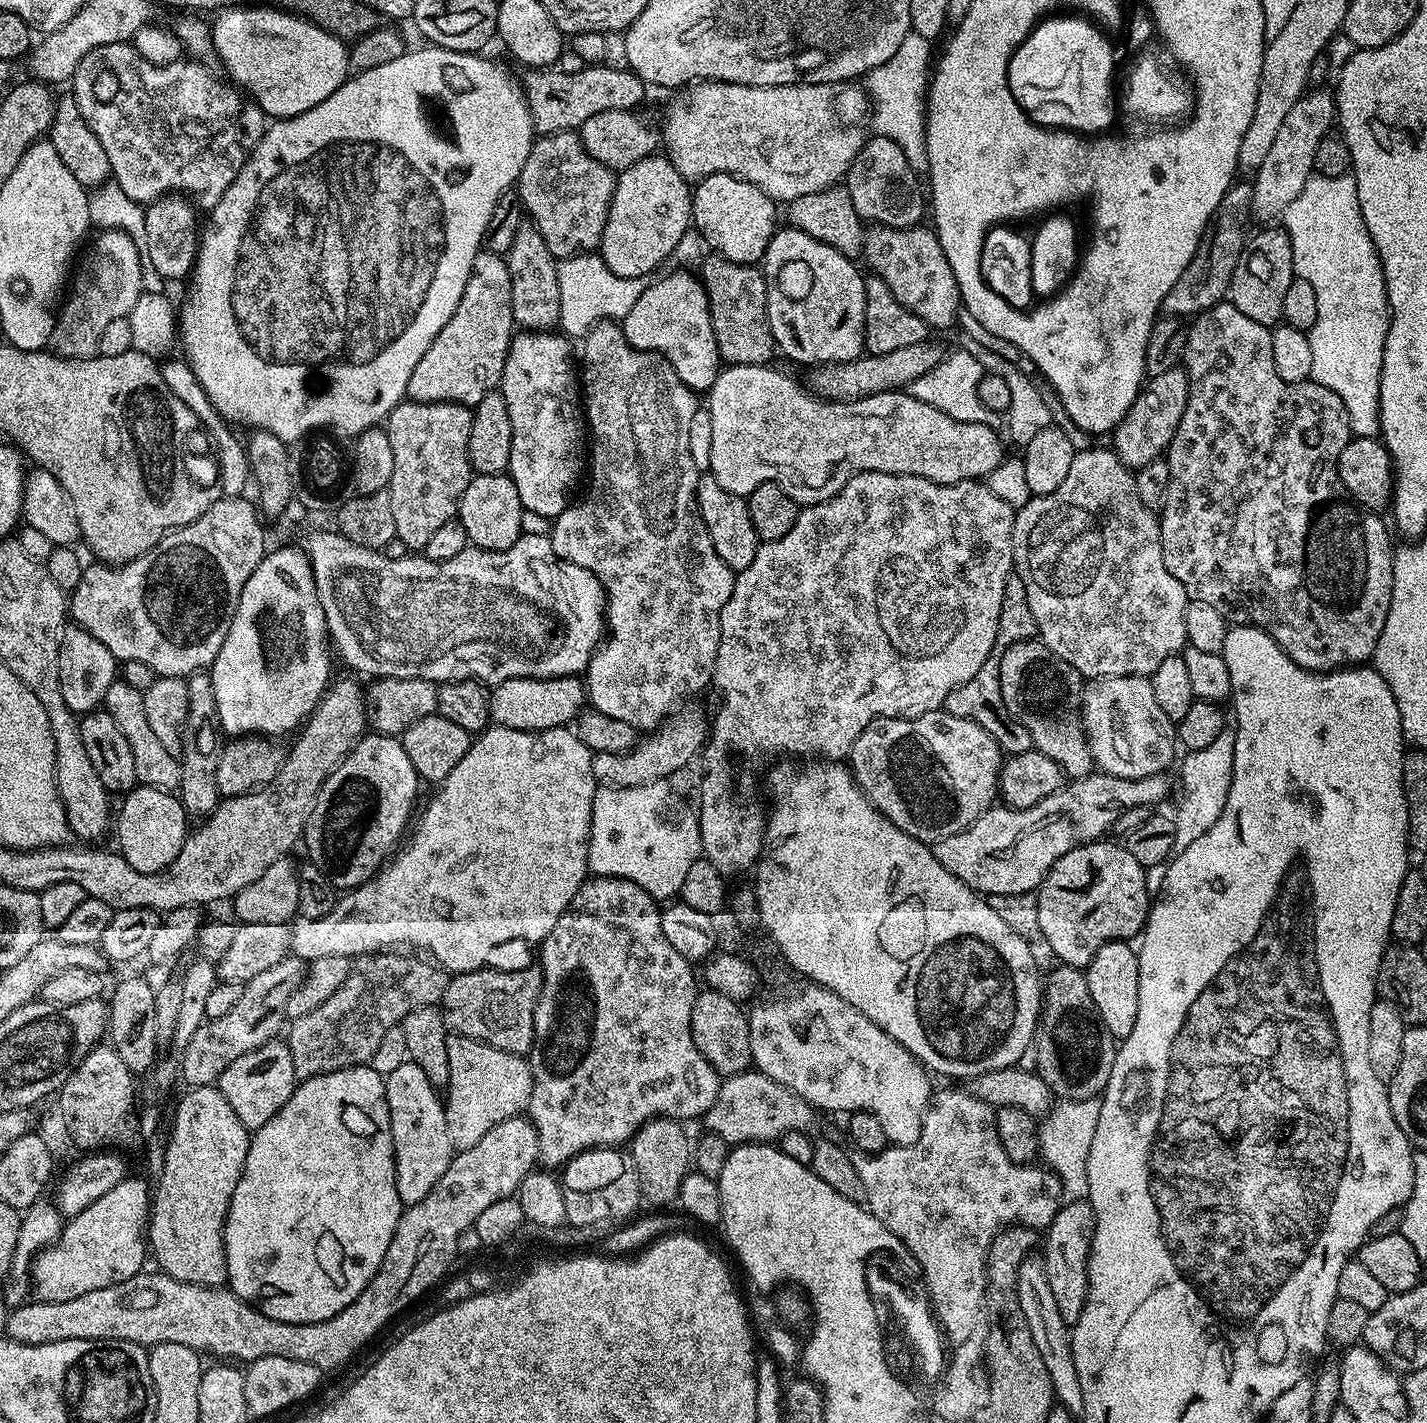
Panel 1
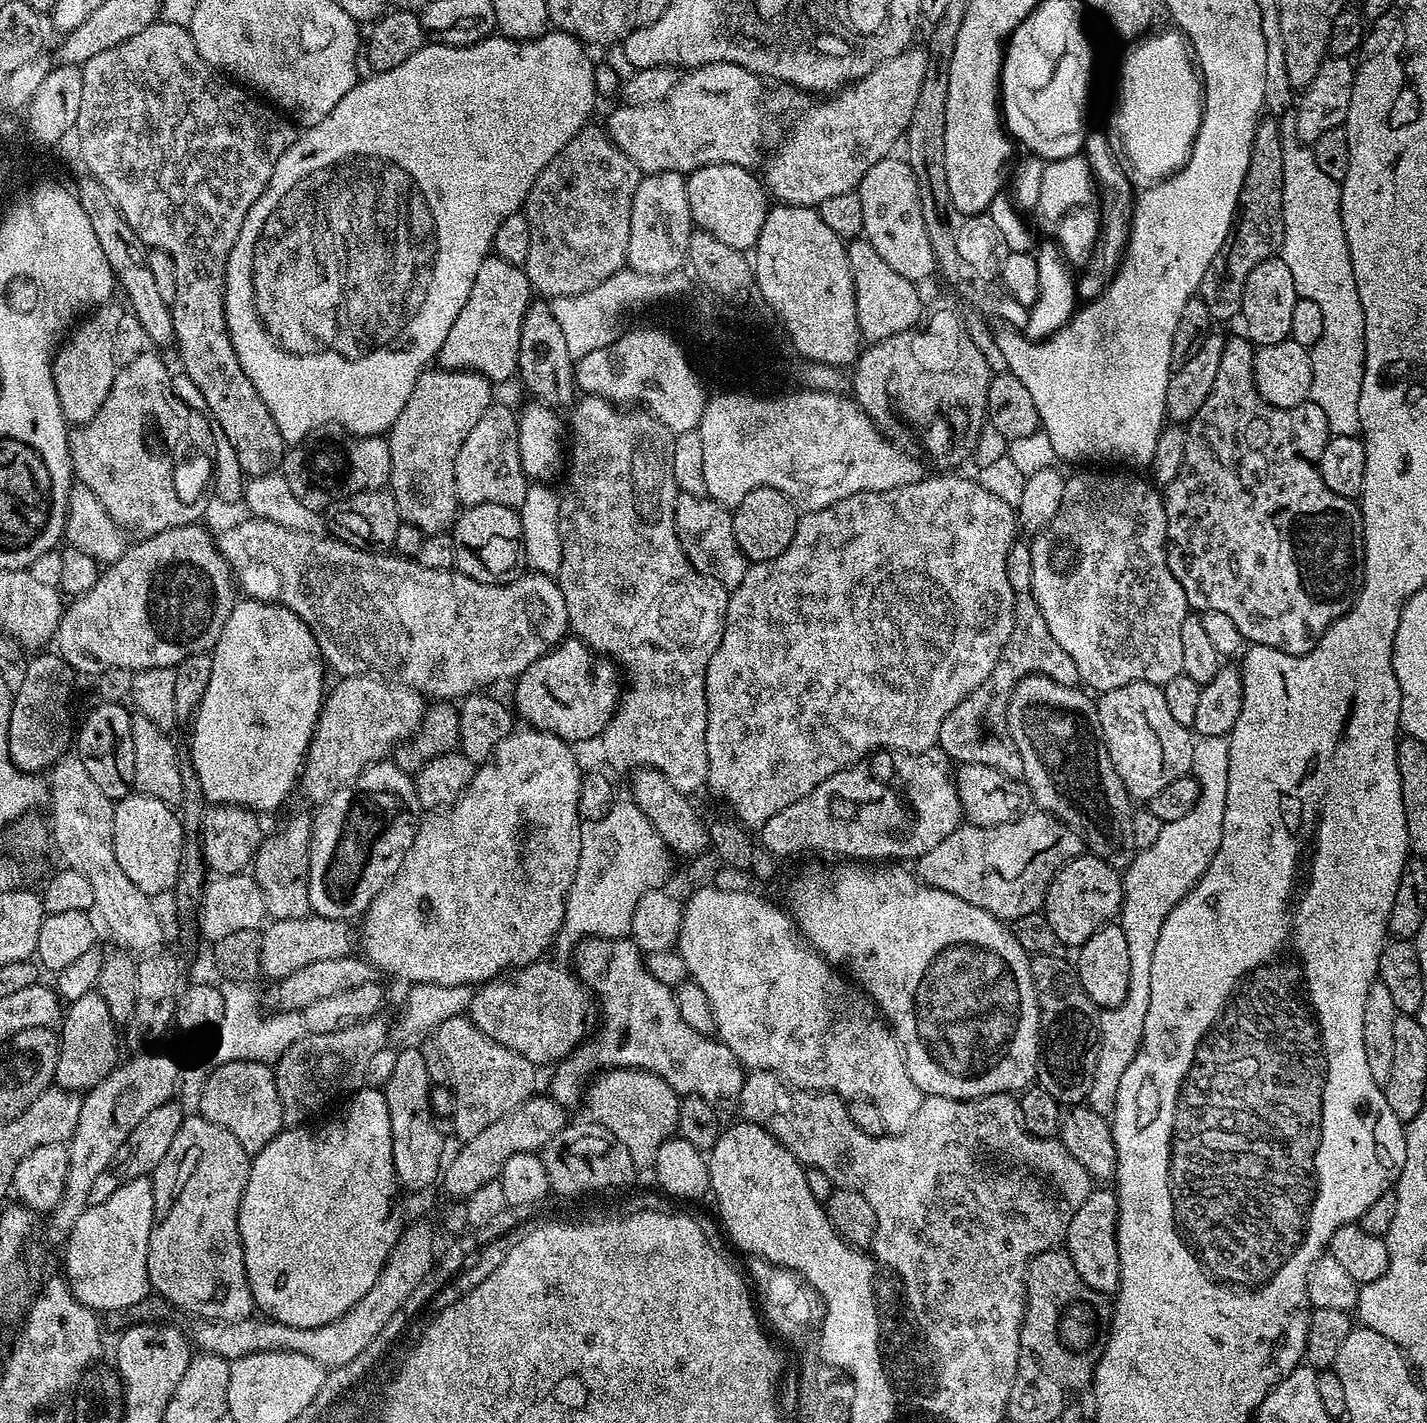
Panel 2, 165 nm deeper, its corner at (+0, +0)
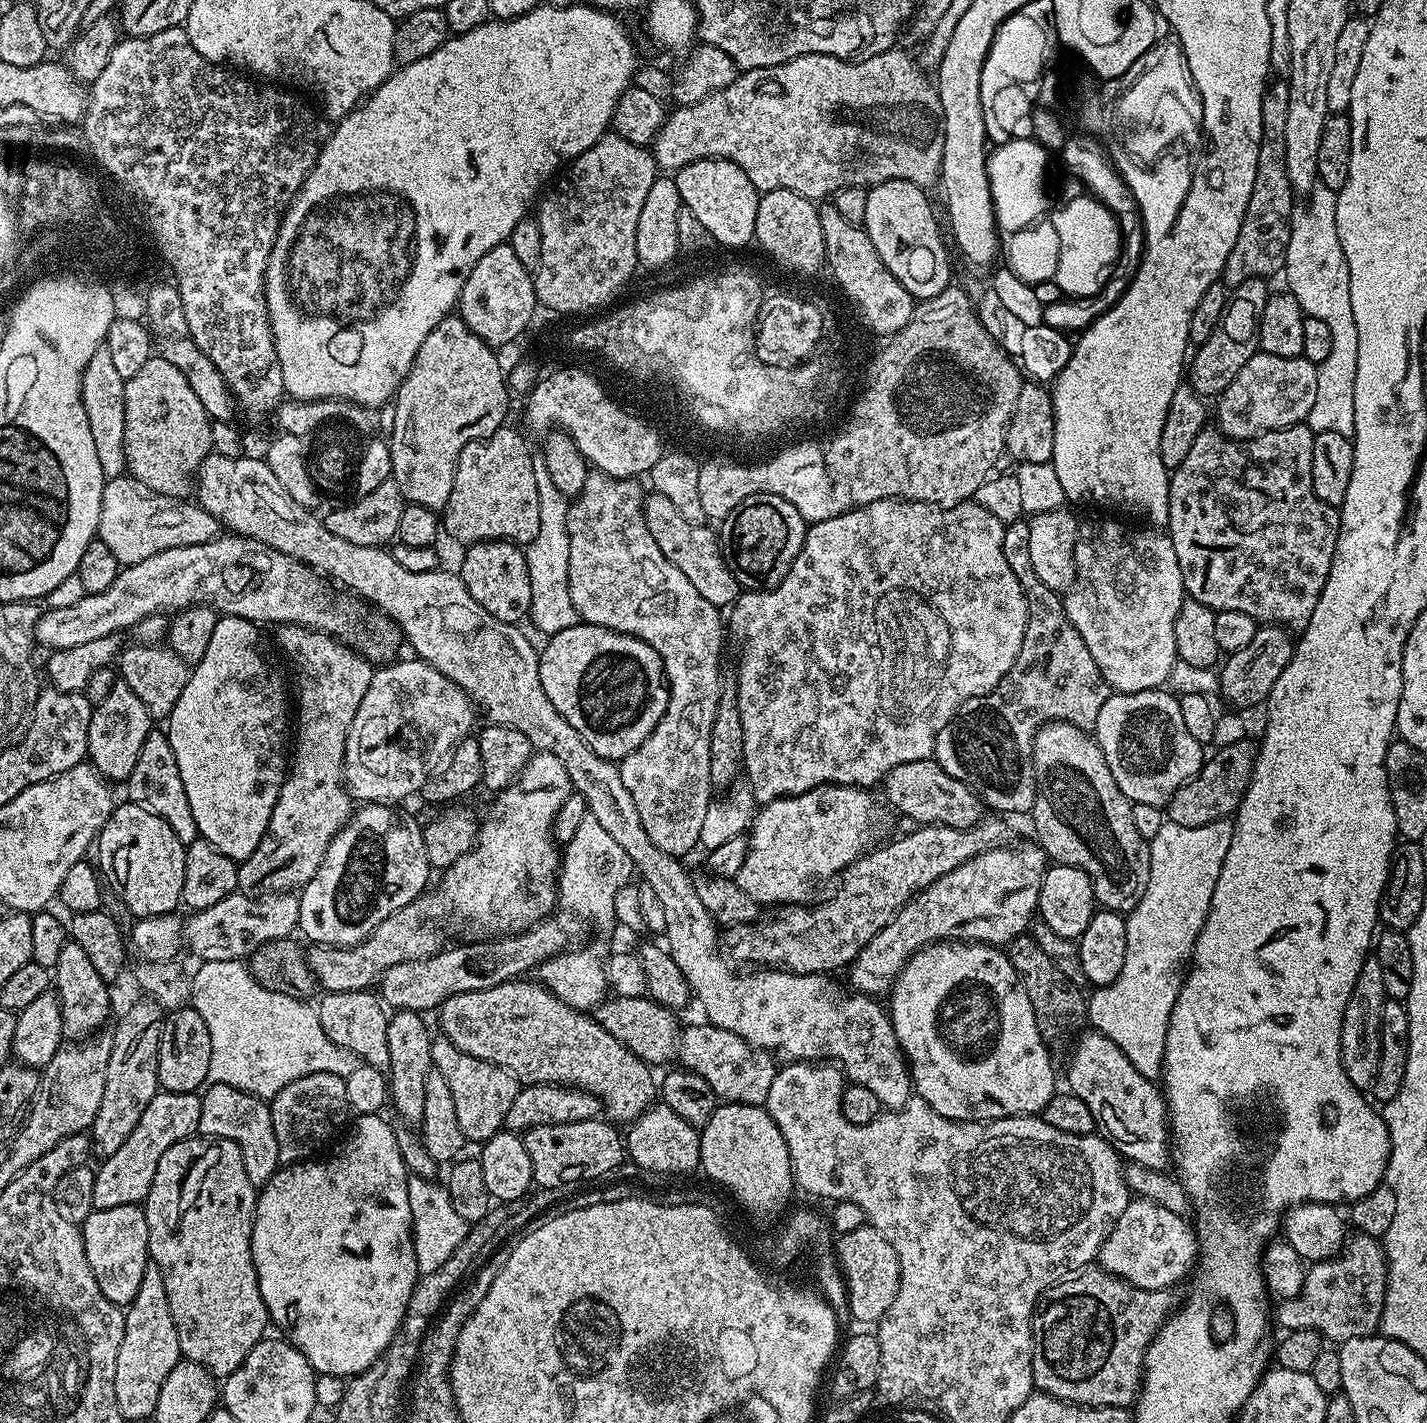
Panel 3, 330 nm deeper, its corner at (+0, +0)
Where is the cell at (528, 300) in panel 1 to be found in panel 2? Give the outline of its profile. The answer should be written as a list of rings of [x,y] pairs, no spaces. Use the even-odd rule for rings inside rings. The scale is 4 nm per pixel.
[[[529,303],[522,322],[522,338],[518,346],[518,380],[528,387],[529,397],[549,408],[568,410],[573,407],[578,392],[574,387],[574,359],[566,346],[565,335],[552,313],[551,303]]]

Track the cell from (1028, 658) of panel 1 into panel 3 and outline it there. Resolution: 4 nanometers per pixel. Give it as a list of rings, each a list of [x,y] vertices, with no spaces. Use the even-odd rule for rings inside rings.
[[[1049,720],[1048,723],[1041,726],[1036,732],[1036,737],[1032,743],[1032,768],[1036,771],[1036,806],[1034,817],[1036,816],[1037,824],[1036,836],[1034,836],[1035,843],[1040,845],[1049,861],[1065,864],[1066,866],[1074,866],[1078,870],[1085,872],[1090,878],[1092,889],[1096,895],[1097,905],[1101,909],[1121,914],[1131,912],[1133,908],[1138,906],[1142,894],[1146,894],[1146,882],[1150,882],[1149,841],[1144,840],[1142,834],[1138,834],[1138,829],[1134,827],[1133,803],[1126,798],[1126,794],[1122,794],[1122,790],[1118,790],[1118,782],[1114,782],[1114,774],[1110,774],[1110,766],[1106,766],[1106,758],[1102,754],[1099,744],[1079,724],[1071,724],[1065,720]]]

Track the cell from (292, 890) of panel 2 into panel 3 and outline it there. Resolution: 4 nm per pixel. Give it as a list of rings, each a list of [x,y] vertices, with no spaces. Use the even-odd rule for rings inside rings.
[[[282,624],[275,629],[276,640],[284,647],[284,656],[292,663],[296,675],[294,692],[294,728],[296,724],[296,753],[290,756],[290,771],[284,777],[284,785],[278,794],[278,802],[272,808],[270,822],[262,842],[238,867],[237,889],[246,896],[264,896],[268,893],[299,890],[318,874],[322,858],[333,838],[344,829],[354,811],[354,800],[344,782],[344,755],[346,738],[362,694],[370,686],[374,666],[355,648],[348,647],[343,640],[316,628],[301,624]]]

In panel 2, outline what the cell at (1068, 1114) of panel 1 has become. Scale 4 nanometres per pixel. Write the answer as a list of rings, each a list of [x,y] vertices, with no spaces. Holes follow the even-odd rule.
[[[1201,736],[1192,746],[1191,776],[1200,784],[1198,802],[1190,814],[1162,826],[1154,846],[1139,849],[1123,873],[1124,907],[1118,923],[1130,946],[1130,987],[1118,1006],[1106,1008],[1100,1014],[1100,1053],[1094,1082],[1090,1086],[1087,1107],[1099,1116],[1111,1117],[1118,1098],[1118,1086],[1126,1074],[1126,1066],[1138,1054],[1146,1026],[1146,1010],[1150,1010],[1150,968],[1154,963],[1154,948],[1166,918],[1174,906],[1202,878],[1222,842],[1222,822],[1226,818],[1226,786],[1230,782],[1230,746],[1228,736]]]

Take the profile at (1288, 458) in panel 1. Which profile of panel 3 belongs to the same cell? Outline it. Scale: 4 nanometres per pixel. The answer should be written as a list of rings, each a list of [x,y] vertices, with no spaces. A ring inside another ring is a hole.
[[[1307,423],[1291,424],[1288,428],[1280,428],[1276,432],[1264,432],[1252,440],[1229,440],[1223,432],[1215,427],[1205,427],[1203,432],[1194,438],[1194,447],[1182,461],[1182,466],[1171,469],[1168,481],[1168,523],[1167,535],[1172,538],[1174,554],[1178,554],[1178,566],[1182,570],[1184,591],[1189,597],[1202,602],[1213,612],[1238,610],[1242,614],[1250,614],[1261,625],[1278,624],[1293,633],[1299,634],[1310,622],[1310,614],[1314,614],[1314,606],[1318,606],[1318,598],[1328,581],[1330,566],[1334,562],[1334,550],[1340,533],[1340,513],[1335,507],[1318,498],[1314,494],[1314,486],[1310,478],[1310,462],[1314,458],[1314,438],[1316,433]]]

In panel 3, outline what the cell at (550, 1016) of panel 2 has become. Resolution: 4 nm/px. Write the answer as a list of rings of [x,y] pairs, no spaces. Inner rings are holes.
[[[647,995],[638,998],[626,998],[625,996],[605,998],[594,1009],[596,1023],[601,1024],[611,1036],[618,1038],[618,1042],[622,1042],[622,1046],[626,1046],[638,1059],[643,1060],[649,1066],[664,1064],[672,1055],[672,1059],[677,1055],[676,1018],[678,1016],[675,1011],[664,1008]]]

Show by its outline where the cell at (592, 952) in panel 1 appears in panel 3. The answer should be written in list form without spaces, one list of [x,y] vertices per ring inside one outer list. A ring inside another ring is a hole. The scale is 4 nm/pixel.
[[[707,1022],[692,1024],[679,1033],[678,1052],[679,1063],[689,1072],[702,1074],[717,1098],[730,1104],[763,1106],[778,1071],[778,1060],[773,1053],[754,1048],[738,1038],[738,1034],[730,1034],[730,1030],[722,1030]]]

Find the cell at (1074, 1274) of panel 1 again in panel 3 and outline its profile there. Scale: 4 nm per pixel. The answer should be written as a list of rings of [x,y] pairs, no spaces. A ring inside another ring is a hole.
[[[1139,1198],[1129,1199],[1126,1210],[1116,1219],[1115,1224],[1111,1225],[1108,1235],[1104,1237],[1100,1247],[1098,1257],[1099,1267],[1111,1276],[1119,1276],[1120,1279],[1128,1281],[1129,1284],[1138,1286],[1142,1290],[1161,1290],[1171,1289],[1171,1284],[1176,1283],[1184,1276],[1184,1271],[1193,1263],[1194,1257],[1198,1252],[1198,1241],[1191,1223],[1187,1224],[1183,1220],[1181,1213],[1177,1210],[1166,1210],[1158,1203]]]

